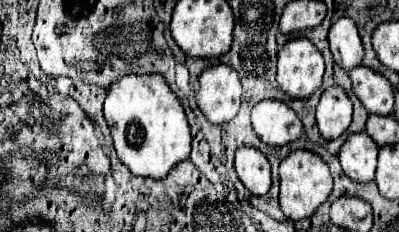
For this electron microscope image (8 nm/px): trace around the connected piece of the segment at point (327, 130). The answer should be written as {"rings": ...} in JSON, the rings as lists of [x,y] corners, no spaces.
{"rings":[[[340,86],[324,90],[316,108],[316,124],[324,140],[340,138],[352,122],[352,102]]]}

